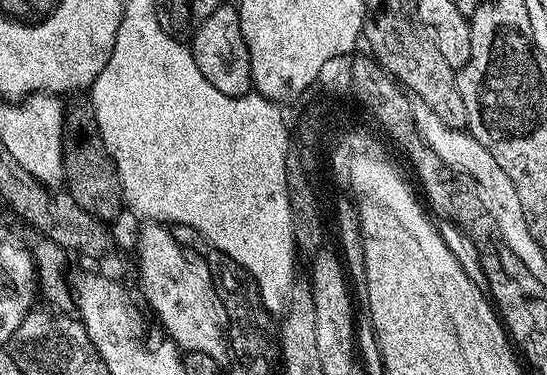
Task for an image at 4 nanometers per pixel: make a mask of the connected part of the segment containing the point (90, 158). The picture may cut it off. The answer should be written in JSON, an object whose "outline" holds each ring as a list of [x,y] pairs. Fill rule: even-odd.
{"outline":[[[75,97],[72,103],[65,107],[65,126],[63,129],[63,177],[65,189],[90,215],[104,221],[111,218],[120,210],[124,210],[123,190],[119,184],[119,174],[115,164],[107,158],[107,150],[97,125],[95,110],[90,98]]]}

